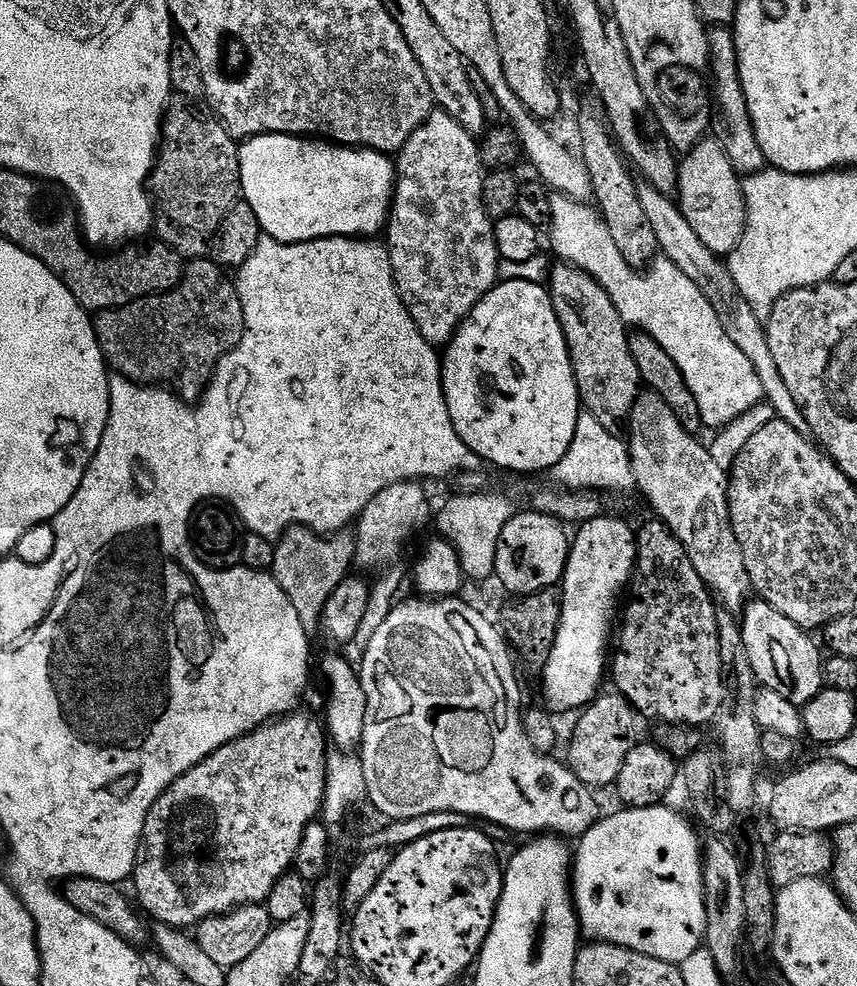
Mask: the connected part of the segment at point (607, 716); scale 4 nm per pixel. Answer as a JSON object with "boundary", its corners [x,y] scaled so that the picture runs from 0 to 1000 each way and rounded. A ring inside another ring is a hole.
{"boundary":[[[718,700],[706,701],[676,723],[677,731],[672,734],[672,747],[663,759],[660,774],[667,783],[692,801],[701,801],[718,796],[726,773],[730,773],[730,765],[748,754],[747,733],[749,727],[742,718]],[[706,705],[706,706],[705,706]]]}

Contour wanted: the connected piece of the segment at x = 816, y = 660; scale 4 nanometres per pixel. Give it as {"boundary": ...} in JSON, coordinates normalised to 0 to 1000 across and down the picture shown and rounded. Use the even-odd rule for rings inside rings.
{"boundary":[[[877,606],[866,618],[863,638],[866,651],[870,651],[870,663],[875,663],[875,675],[880,675],[880,684],[890,697],[912,704],[917,712],[930,716],[944,714],[963,698],[963,670],[957,669],[951,651],[939,638],[922,631],[917,623],[908,623],[903,615]]]}

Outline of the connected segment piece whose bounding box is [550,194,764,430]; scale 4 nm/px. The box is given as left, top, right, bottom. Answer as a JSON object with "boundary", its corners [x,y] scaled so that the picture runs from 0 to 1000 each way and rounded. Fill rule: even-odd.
{"boundary":[[[645,198],[642,213],[648,263],[667,268],[693,281],[707,298],[712,298],[712,306],[716,306],[729,330],[761,341],[763,347],[786,363],[786,371],[796,375],[796,383],[800,383],[800,391],[805,391],[805,400],[810,400],[814,408],[823,435],[846,434],[856,428],[856,424],[863,424],[870,416],[891,406],[889,386],[875,363],[852,347],[824,298],[819,298],[819,294],[814,294],[814,290],[810,290],[810,286],[805,286],[786,266],[770,258],[755,274],[735,271],[730,262],[721,258],[721,248],[712,238],[700,212],[690,206],[678,205],[671,199]]]}

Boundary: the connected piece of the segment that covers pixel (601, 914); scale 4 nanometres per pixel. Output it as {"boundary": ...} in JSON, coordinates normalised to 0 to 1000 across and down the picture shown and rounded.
{"boundary":[[[765,815],[761,819],[728,819],[715,828],[706,827],[688,841],[683,848],[676,849],[670,860],[670,883],[667,885],[667,908],[672,918],[672,928],[677,944],[684,950],[701,957],[720,957],[727,961],[740,963],[744,968],[754,968],[758,972],[768,972],[772,976],[786,979],[797,978],[805,968],[810,968],[821,957],[824,943],[824,919],[821,918],[821,873],[819,871],[819,852],[812,849],[807,841],[809,833],[792,828],[786,820],[775,815]]]}

